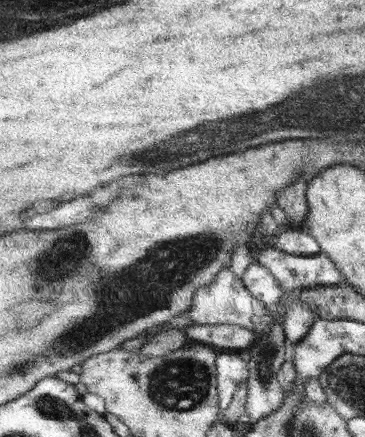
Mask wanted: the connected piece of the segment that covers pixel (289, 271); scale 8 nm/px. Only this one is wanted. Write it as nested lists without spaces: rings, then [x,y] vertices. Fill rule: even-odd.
[[[270,246],[261,250],[257,263],[267,268],[286,293],[316,286],[344,284],[343,274],[327,254],[295,256]]]

